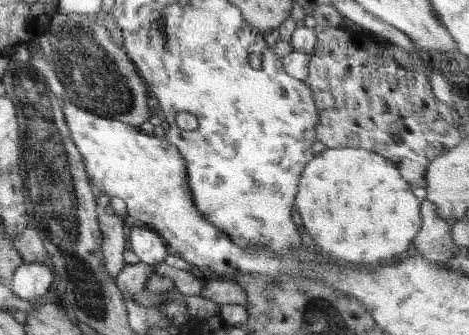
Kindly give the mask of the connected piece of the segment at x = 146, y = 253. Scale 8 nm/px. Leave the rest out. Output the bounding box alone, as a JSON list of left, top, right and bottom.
[128,225,168,266]

